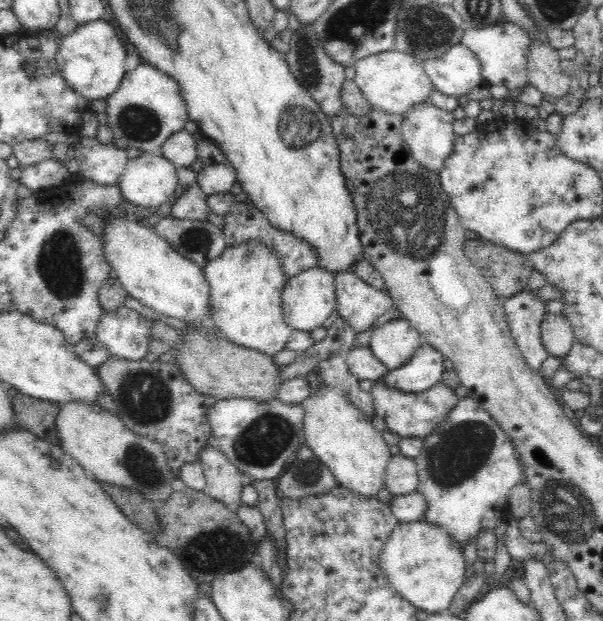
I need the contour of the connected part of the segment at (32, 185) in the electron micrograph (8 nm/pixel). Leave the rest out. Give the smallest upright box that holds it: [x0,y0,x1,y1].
[18,158,71,193]

